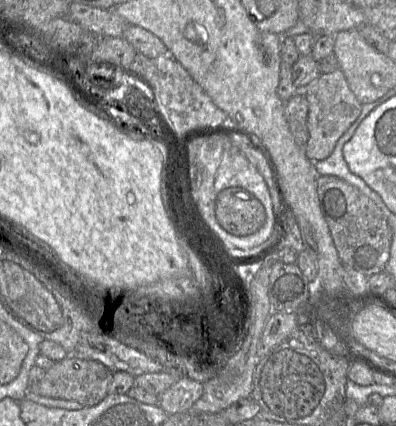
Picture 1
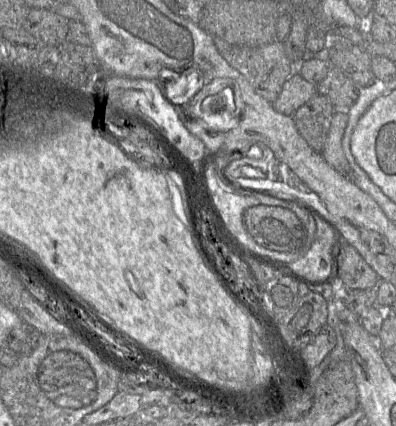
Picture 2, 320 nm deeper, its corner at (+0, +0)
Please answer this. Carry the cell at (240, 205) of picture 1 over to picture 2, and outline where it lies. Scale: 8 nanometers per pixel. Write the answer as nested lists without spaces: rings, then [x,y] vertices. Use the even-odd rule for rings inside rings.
[[[255,205],[244,211],[243,222],[250,236],[266,249],[292,254],[305,254],[311,246],[307,245],[305,226],[289,209],[277,206]]]

